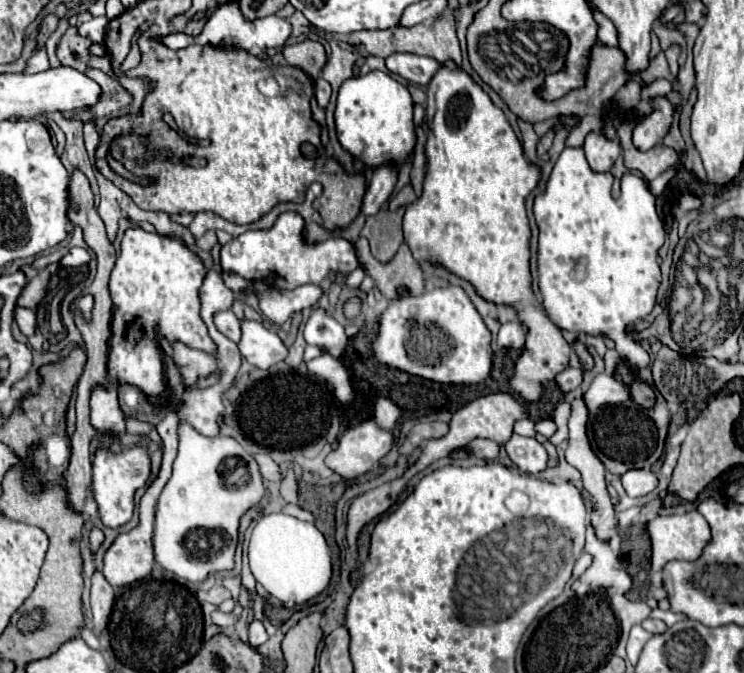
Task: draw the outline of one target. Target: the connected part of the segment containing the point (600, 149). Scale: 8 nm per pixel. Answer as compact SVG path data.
M589 133L583 149L587 163L595 173L607 173L613 167L615 159L621 155L621 147L617 139L607 141L605 137L601 137L601 133Z

